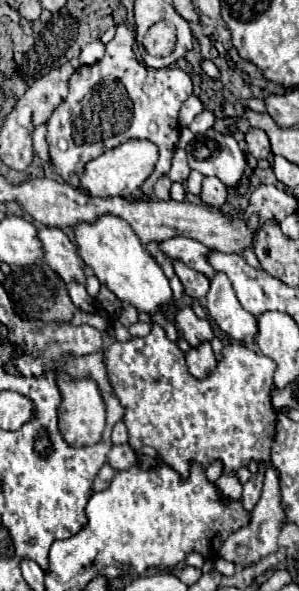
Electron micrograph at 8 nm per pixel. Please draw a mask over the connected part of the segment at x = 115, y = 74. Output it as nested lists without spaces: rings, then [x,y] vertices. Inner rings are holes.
[[[119,24],[115,38],[105,48],[105,56],[93,66],[81,66],[75,70],[75,74],[69,80],[67,98],[55,108],[55,112],[47,120],[47,126],[49,126],[47,142],[49,142],[51,162],[57,168],[57,172],[61,174],[61,178],[77,190],[81,190],[79,182],[81,182],[81,172],[85,172],[85,164],[89,160],[95,160],[97,156],[101,156],[103,150],[111,150],[117,144],[125,142],[127,138],[147,138],[151,142],[157,142],[157,148],[159,148],[159,160],[157,160],[155,172],[145,180],[145,184],[141,188],[143,192],[153,192],[155,182],[169,172],[173,150],[177,146],[179,130],[181,130],[179,110],[181,110],[183,102],[193,94],[193,82],[191,82],[189,74],[183,72],[181,68],[161,68],[161,70],[147,68],[137,58],[133,46],[135,46],[135,32],[129,30],[127,24]]]

